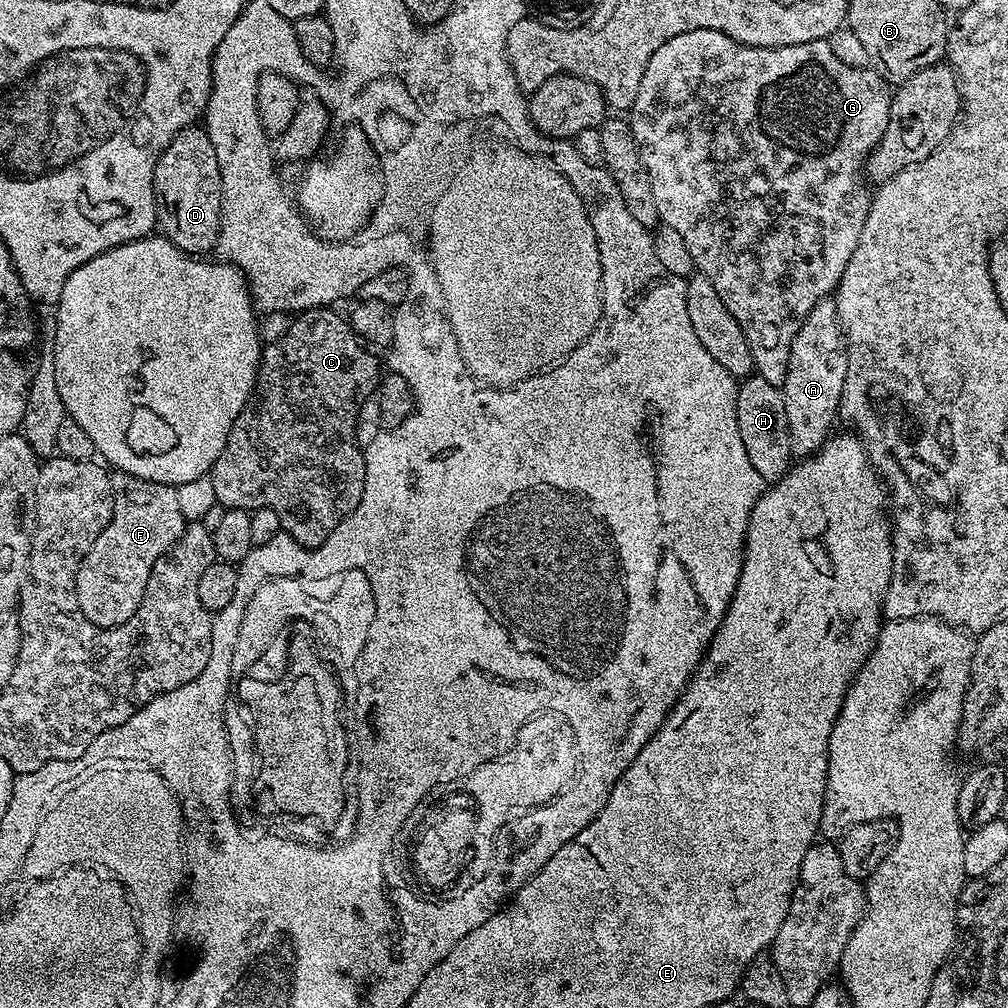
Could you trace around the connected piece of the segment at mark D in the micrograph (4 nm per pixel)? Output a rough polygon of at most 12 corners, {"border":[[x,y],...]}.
{"border":[[181,128],[154,166],[158,228],[193,258],[216,247],[214,142]]}

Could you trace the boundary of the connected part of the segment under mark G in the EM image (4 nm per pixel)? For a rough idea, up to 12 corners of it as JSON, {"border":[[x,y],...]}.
{"border":[[695,28],[630,109],[755,375],[835,293],[890,85]]}

